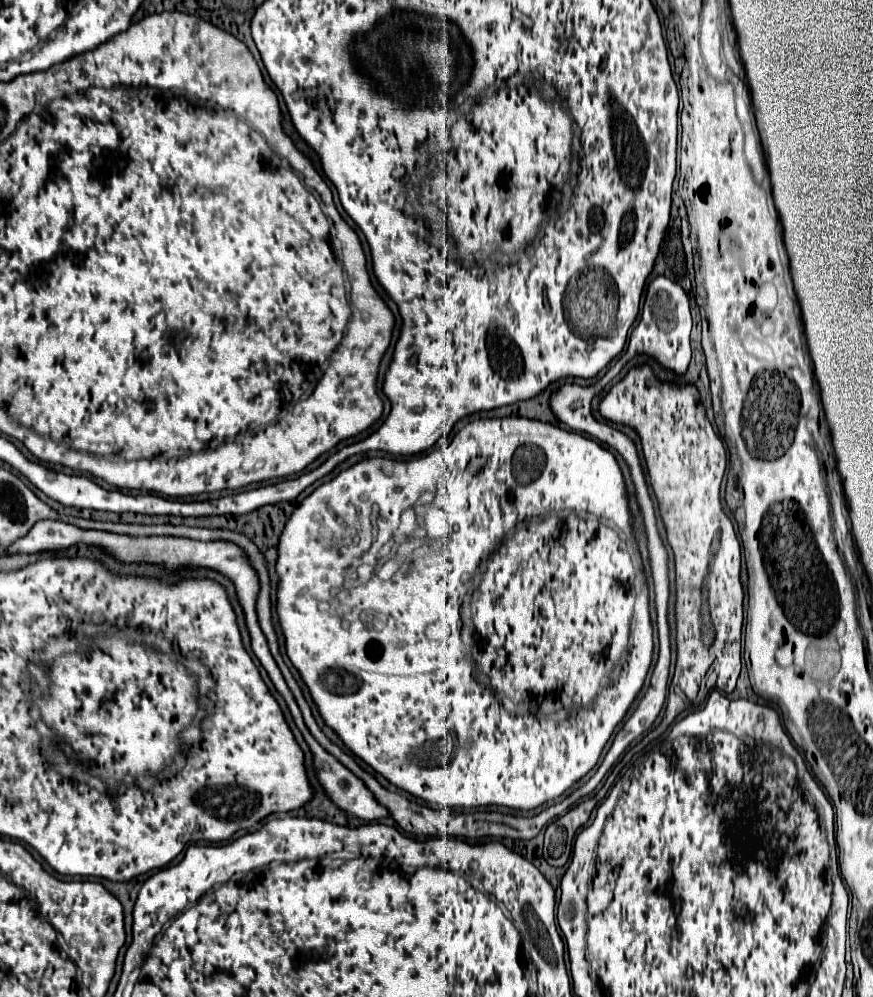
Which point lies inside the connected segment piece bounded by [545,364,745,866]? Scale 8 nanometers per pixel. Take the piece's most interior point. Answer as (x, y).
(686, 460)

